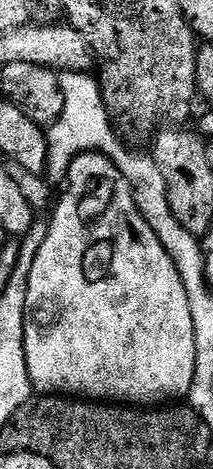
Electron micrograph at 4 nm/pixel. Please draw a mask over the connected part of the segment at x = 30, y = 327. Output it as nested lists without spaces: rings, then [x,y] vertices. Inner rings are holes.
[[[83,152],[80,156],[76,156],[71,162],[69,171],[65,173],[63,181],[65,193],[61,197],[56,197],[55,207],[52,209],[53,216],[49,220],[49,233],[43,241],[43,247],[39,249],[39,254],[35,258],[35,266],[31,266],[31,282],[27,282],[27,310],[25,311],[25,353],[27,354],[27,370],[29,377],[33,383],[34,389],[41,394],[68,394],[73,398],[96,398],[101,402],[116,401],[121,406],[161,406],[166,402],[181,402],[189,395],[189,391],[193,388],[193,379],[195,378],[195,326],[191,318],[191,302],[187,298],[187,290],[183,286],[183,278],[179,274],[179,270],[175,266],[175,262],[171,258],[171,254],[167,254],[167,250],[163,246],[163,242],[159,242],[159,238],[155,234],[155,230],[151,230],[151,226],[143,218],[143,214],[137,209],[137,203],[133,197],[131,186],[127,182],[127,178],[123,178],[123,174],[119,174],[119,170],[111,161],[101,152]]]

